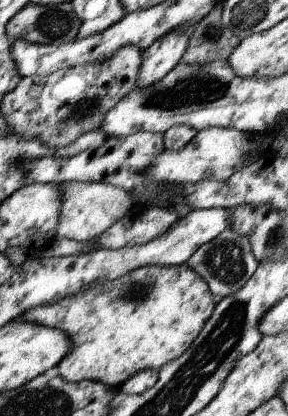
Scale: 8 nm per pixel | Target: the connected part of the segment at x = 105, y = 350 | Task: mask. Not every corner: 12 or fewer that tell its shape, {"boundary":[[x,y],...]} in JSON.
{"boundary":[[147,265],[22,319],[72,349],[53,373],[117,390],[193,344],[215,305]]}

